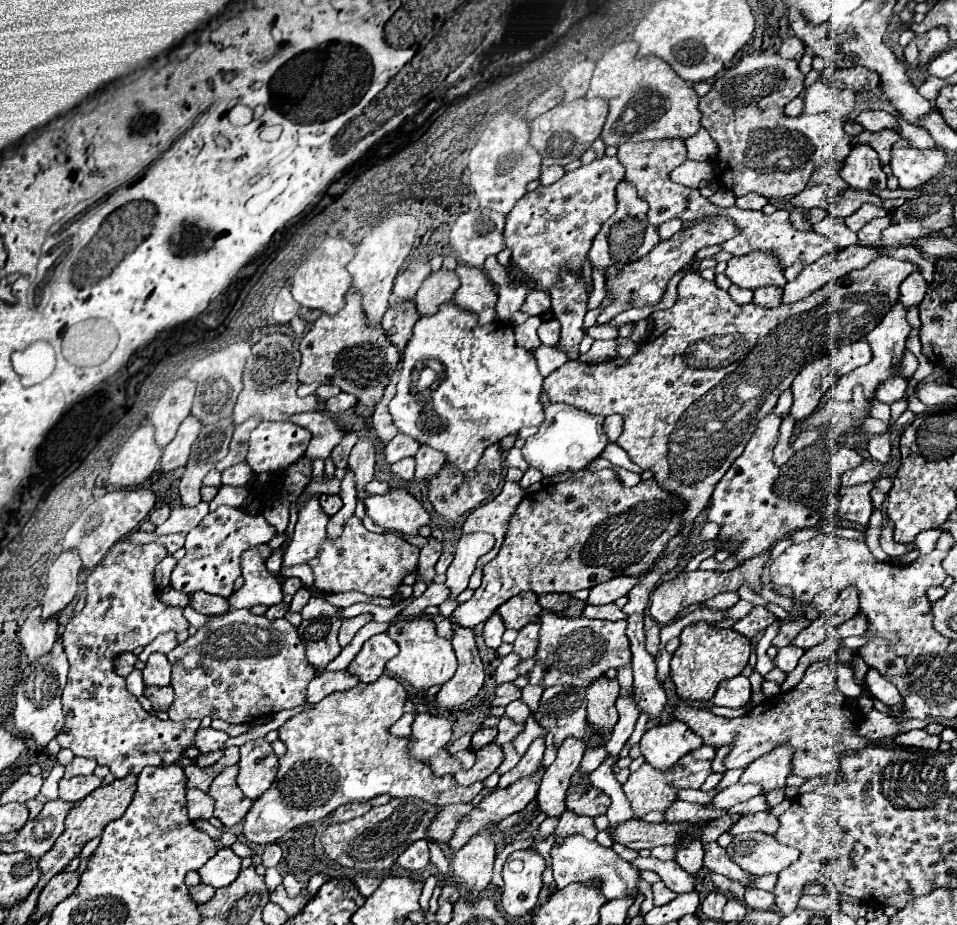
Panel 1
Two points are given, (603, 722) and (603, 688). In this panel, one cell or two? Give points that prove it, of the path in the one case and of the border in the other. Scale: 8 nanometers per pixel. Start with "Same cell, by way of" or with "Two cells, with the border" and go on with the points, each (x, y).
Same cell, by way of (603, 705)

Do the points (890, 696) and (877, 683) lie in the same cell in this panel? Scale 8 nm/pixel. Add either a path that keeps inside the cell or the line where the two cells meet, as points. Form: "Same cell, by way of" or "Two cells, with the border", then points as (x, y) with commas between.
Same cell, by way of (881, 692)

